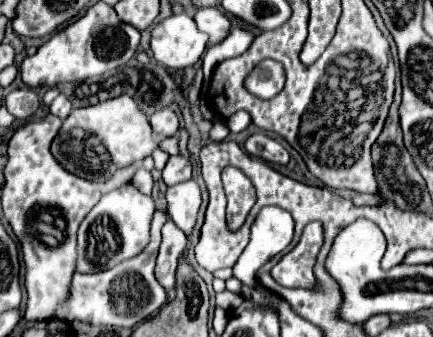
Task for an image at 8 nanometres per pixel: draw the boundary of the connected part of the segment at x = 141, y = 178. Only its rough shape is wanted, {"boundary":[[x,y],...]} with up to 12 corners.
{"boundary":[[140,166],[132,184],[140,192],[152,192],[152,174]]}

